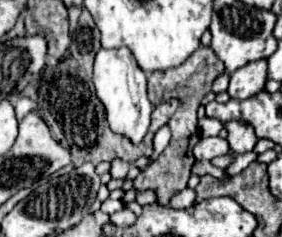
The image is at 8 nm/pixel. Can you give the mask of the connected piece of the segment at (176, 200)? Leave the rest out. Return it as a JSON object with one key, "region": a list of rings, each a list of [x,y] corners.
{"region":[[[184,188],[182,192],[178,192],[170,202],[168,206],[174,208],[174,210],[184,210],[184,208],[190,208],[194,204],[194,198],[196,198],[196,192],[192,188]]]}

